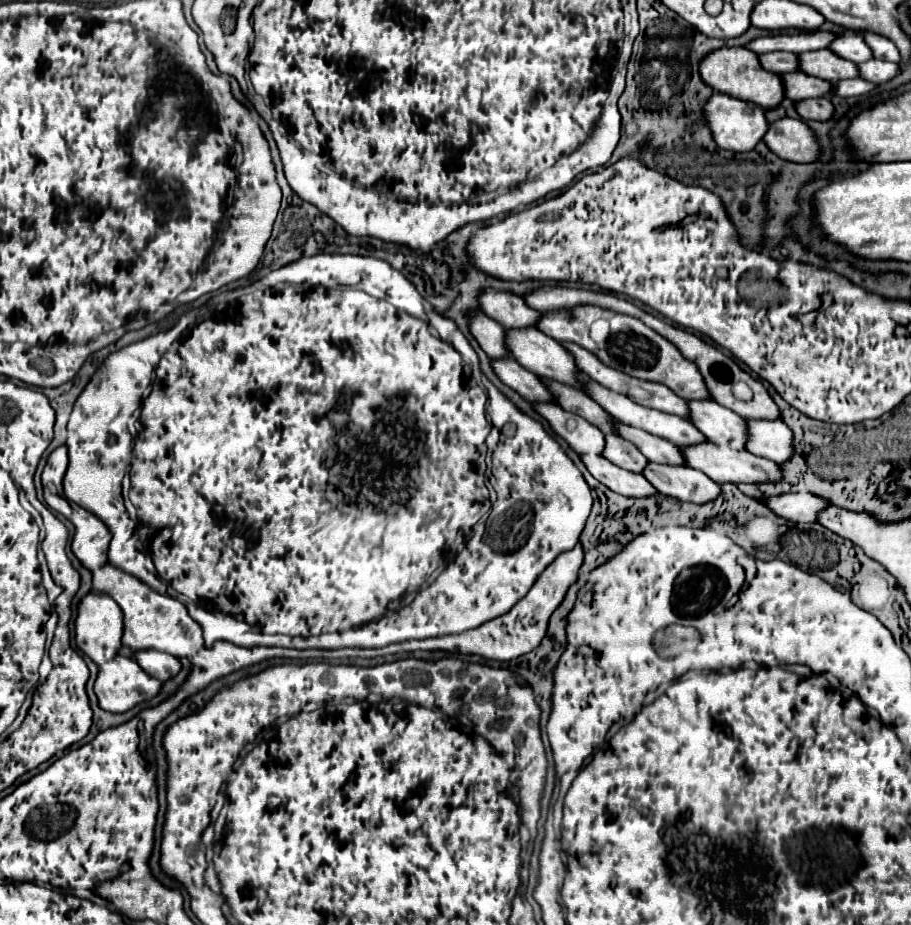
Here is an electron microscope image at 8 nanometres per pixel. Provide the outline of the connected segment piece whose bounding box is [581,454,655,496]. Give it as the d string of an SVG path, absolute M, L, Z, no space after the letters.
M581 454L581 460L587 466L587 470L591 472L591 476L595 480L599 480L601 484L605 484L607 488L611 488L613 492L619 492L623 496L651 496L651 494L655 494L655 488L651 488L651 484L647 484L647 480L643 480L641 474L623 470L623 468L611 464L609 460L605 460L603 456Z

